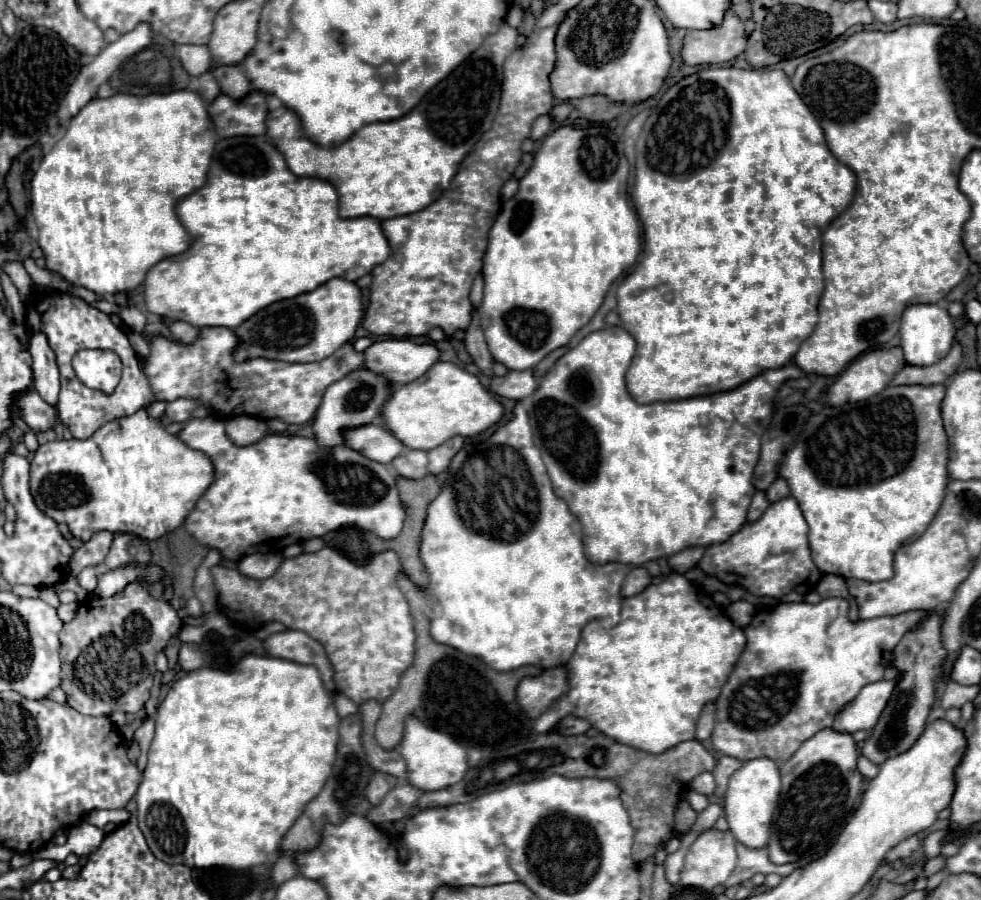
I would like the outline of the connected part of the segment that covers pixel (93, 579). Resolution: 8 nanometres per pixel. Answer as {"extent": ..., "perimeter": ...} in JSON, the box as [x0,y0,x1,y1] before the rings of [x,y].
{"extent":[77,568,97,592],"perimeter":[[[83,568],[77,574],[77,582],[81,584],[81,588],[85,588],[87,592],[93,592],[97,586],[97,570],[95,568]]]}

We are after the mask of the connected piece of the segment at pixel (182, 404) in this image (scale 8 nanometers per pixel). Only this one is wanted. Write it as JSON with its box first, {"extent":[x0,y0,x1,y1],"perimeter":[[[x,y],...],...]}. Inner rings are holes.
{"extent":[165,398,197,422],"perimeter":[[[179,398],[179,400],[173,400],[165,414],[169,416],[169,420],[173,422],[187,422],[191,418],[191,412],[195,410],[197,406],[197,400],[191,400],[191,398]]]}

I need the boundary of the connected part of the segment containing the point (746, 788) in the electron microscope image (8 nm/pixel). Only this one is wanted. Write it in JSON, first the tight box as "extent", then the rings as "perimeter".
{"extent":[725,758,781,850],"perimeter":[[[771,758],[747,760],[729,778],[725,792],[725,818],[729,822],[729,832],[735,836],[737,842],[741,842],[751,850],[767,846],[773,812],[779,802],[779,790],[781,790],[781,774]]]}

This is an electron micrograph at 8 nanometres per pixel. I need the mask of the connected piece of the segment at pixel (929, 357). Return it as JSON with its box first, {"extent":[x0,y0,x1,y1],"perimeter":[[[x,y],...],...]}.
{"extent":[899,304,955,366],"perimeter":[[[911,304],[903,312],[899,338],[901,338],[901,348],[903,348],[907,364],[929,366],[939,362],[951,350],[955,340],[955,324],[949,312],[937,304]]]}

